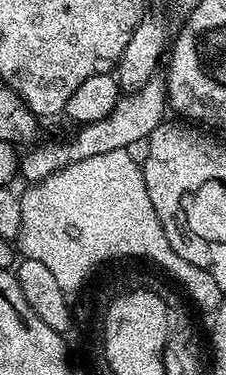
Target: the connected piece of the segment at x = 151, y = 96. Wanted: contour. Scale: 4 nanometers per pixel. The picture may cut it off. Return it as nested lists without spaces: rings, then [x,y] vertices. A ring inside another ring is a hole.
[[[155,76],[145,82],[139,90],[123,93],[119,97],[116,108],[104,120],[96,120],[87,126],[79,125],[74,138],[54,138],[51,142],[39,141],[31,145],[27,154],[20,158],[20,174],[27,183],[33,184],[44,180],[49,174],[68,168],[72,162],[88,160],[92,156],[104,156],[104,152],[130,150],[134,145],[145,143],[156,127],[163,125],[162,118],[168,114],[166,101],[166,83],[161,77]]]

